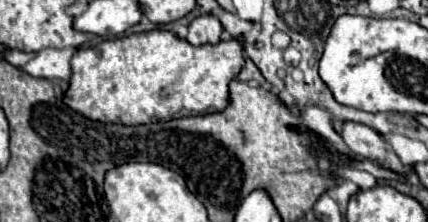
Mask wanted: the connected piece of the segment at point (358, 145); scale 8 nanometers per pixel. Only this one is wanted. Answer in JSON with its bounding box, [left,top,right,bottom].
[341,121,411,175]

